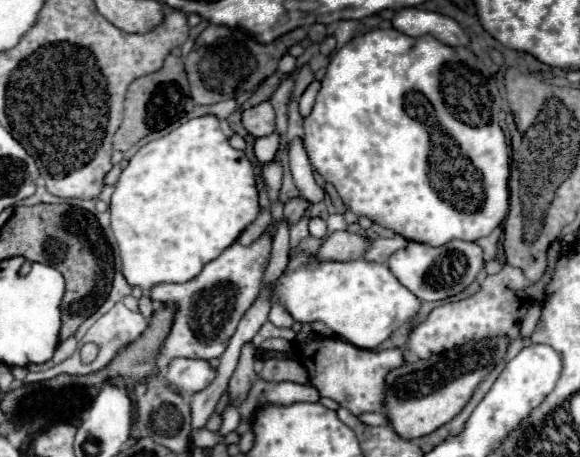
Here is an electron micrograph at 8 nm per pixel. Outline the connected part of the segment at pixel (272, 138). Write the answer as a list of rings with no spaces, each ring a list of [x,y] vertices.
[[[274,131],[272,135],[268,135],[268,137],[260,137],[260,139],[256,139],[256,143],[254,143],[254,151],[256,151],[258,161],[260,161],[260,163],[268,163],[268,161],[272,161],[274,155],[276,155],[276,151],[278,151],[278,147],[280,147],[280,135],[278,135],[276,131]]]

